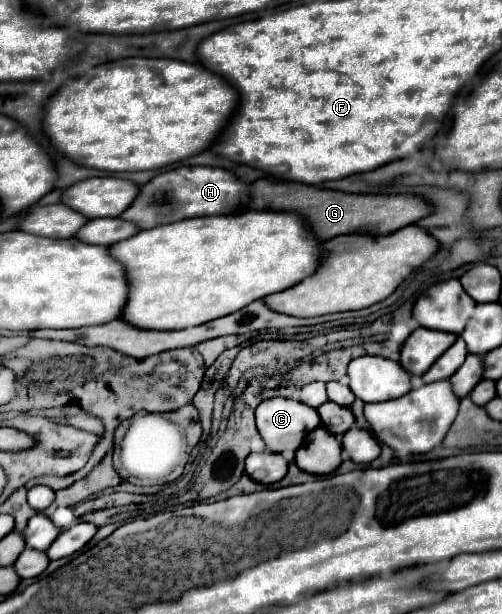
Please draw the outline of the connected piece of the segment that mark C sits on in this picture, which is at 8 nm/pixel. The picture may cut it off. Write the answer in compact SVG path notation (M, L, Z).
M270 398L256 408L256 426L270 452L298 450L306 434L320 424L316 408L292 400Z

